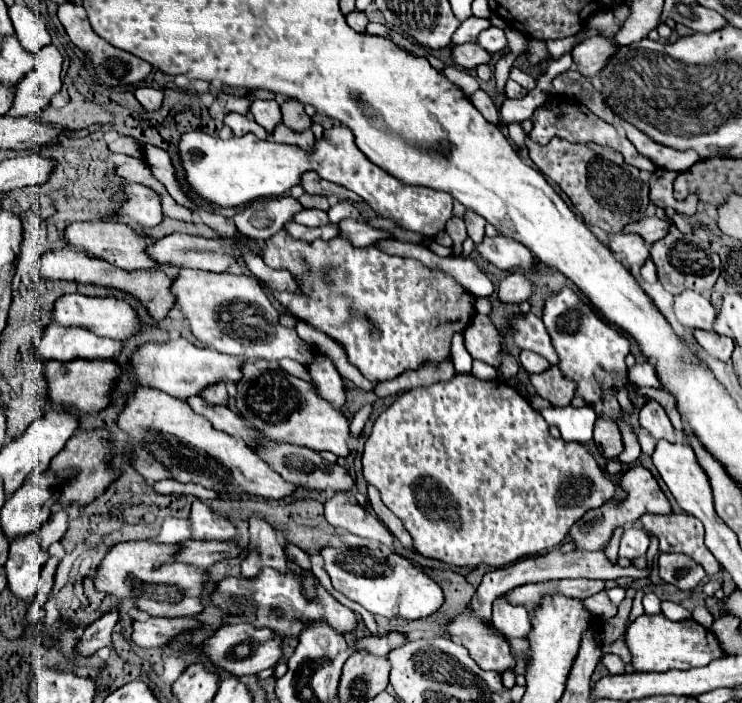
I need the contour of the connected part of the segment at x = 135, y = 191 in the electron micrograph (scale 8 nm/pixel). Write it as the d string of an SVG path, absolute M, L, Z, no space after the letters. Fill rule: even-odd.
M124 183L120 191L126 195L126 201L110 217L104 217L106 221L126 223L132 229L150 229L162 221L160 197L152 189L138 183Z

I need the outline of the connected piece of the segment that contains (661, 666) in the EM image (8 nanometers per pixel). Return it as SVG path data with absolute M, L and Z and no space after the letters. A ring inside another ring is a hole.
M640 615L626 629L626 645L632 655L632 667L636 671L670 671L670 669L692 669L704 667L724 655L714 633L694 619L670 621L664 615Z

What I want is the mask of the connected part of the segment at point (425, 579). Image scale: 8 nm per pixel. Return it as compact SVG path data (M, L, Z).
M322 547L320 557L324 559L324 569L330 575L332 587L370 613L384 617L420 619L434 613L444 601L442 589L422 569L414 567L398 553L384 555L380 549L368 547Z

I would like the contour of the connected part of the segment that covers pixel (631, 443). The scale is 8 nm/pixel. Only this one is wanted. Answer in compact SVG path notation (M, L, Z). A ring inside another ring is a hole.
M618 421L618 427L622 431L622 437L624 437L624 451L618 455L618 461L622 463L634 463L640 455L640 445L636 441L636 435L632 433L630 425L626 421Z

